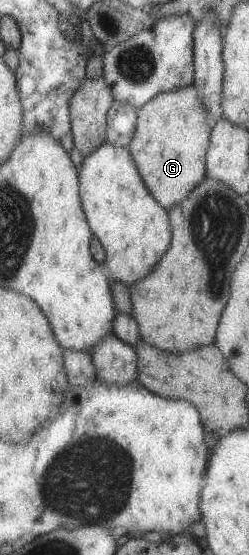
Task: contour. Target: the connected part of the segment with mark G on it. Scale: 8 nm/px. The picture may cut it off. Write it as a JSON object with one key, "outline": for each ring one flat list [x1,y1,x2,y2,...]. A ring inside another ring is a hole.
{"outline":[[194,84,157,93,138,109,135,135,129,151,147,189,166,210,179,205,179,201,183,201,183,197,187,197,191,189,205,179,211,133,207,109,203,107]]}

